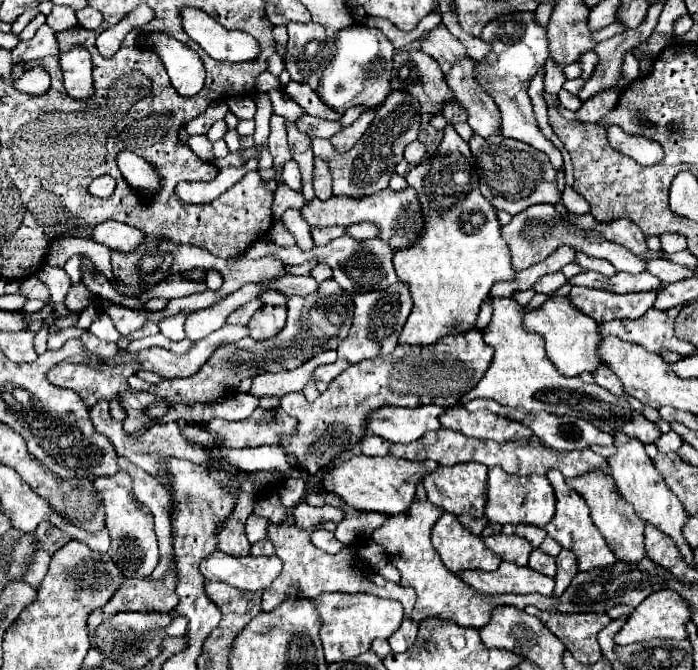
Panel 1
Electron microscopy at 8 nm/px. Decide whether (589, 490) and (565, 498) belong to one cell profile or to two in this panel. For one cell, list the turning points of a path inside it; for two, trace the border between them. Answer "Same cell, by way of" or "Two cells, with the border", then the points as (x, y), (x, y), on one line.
Two cells, with the border (565, 479), (566, 484), (586, 501), (594, 524), (607, 542)

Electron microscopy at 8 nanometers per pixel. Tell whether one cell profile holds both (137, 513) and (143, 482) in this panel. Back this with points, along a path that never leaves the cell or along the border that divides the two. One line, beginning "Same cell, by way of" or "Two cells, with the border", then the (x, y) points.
Two cells, with the border (120, 470), (131, 474), (133, 493), (136, 500), (150, 509), (154, 519), (160, 563), (152, 572), (151, 577)

